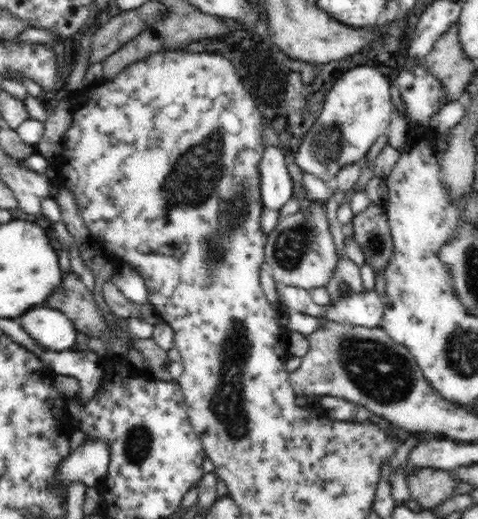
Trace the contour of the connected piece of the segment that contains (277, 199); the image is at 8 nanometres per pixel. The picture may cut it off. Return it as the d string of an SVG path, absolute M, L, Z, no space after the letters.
M271 145L266 146L258 163L259 187L265 208L279 210L294 195L284 152Z

